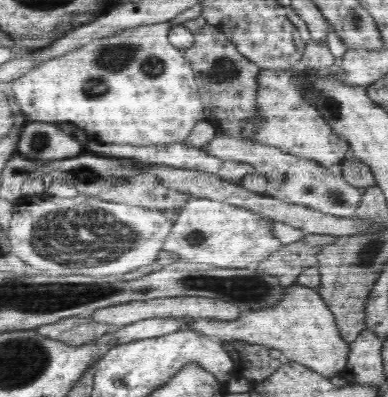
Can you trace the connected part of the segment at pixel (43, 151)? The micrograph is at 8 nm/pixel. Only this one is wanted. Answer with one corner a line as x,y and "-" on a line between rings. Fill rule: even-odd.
27,121
21,130
17,152
30,160
50,162
78,156
83,145
55,123

